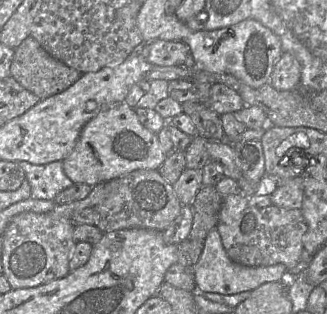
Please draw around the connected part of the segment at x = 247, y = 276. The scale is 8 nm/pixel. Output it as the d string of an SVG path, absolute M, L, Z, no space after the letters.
M212 229L206 239L201 256L194 268L196 286L205 292L216 292L225 295L251 292L266 282L283 281L288 278L288 269L284 264L250 267L233 262L223 247L220 233Z

